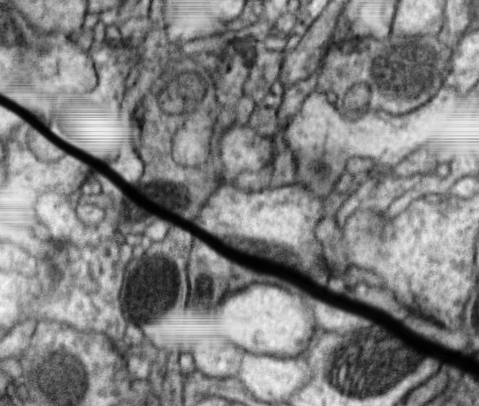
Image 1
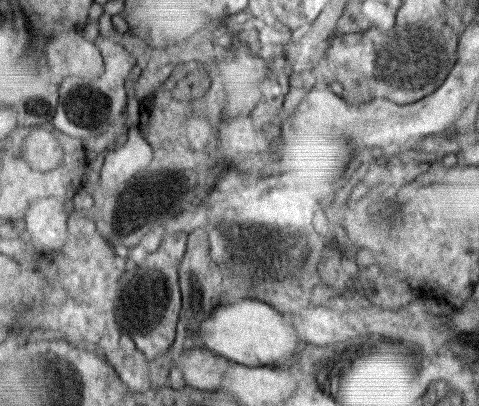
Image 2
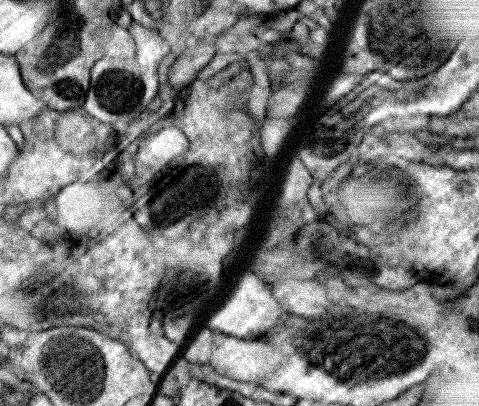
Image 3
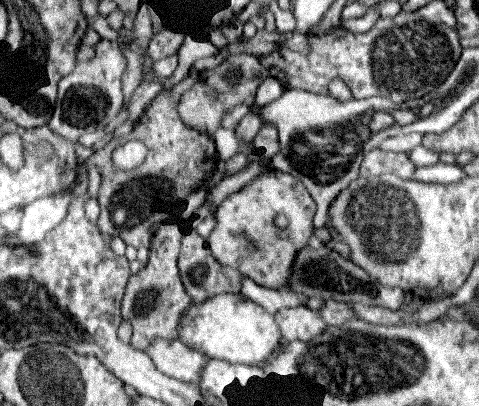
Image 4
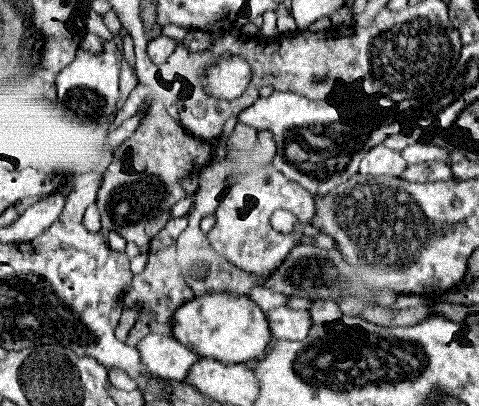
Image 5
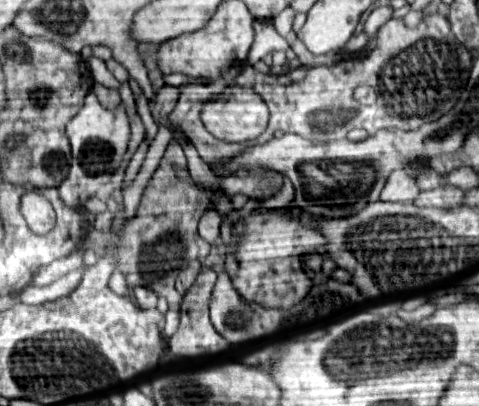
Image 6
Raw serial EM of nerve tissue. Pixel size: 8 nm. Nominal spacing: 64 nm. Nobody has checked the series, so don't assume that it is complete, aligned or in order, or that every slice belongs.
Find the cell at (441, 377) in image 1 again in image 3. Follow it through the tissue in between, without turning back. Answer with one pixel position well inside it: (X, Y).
(401, 405)

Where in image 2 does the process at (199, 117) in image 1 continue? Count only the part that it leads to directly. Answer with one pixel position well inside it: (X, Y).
(198, 138)

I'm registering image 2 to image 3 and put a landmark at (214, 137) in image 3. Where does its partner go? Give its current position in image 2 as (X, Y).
(175, 145)

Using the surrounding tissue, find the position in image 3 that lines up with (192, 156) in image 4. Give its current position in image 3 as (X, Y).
(233, 150)

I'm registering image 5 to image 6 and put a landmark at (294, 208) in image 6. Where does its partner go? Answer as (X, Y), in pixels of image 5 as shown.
(272, 168)

